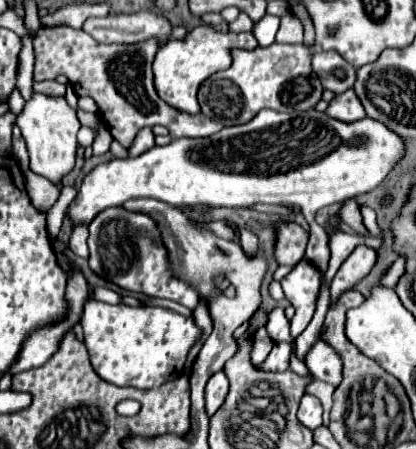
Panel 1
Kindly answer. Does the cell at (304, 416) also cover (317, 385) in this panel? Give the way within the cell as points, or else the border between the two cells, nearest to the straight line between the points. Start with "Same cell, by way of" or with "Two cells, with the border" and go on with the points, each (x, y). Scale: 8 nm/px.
Two cells, with the border (306, 393), (316, 396), (316, 398), (318, 398), (318, 400), (320, 400), (320, 402), (322, 403), (323, 426)

